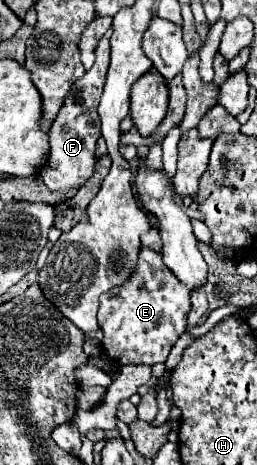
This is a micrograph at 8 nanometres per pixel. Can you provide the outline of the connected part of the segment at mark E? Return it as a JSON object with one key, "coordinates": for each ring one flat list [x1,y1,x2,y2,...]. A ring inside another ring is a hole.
{"coordinates":[[142,246,142,252,138,256,138,268,132,274,132,278,124,286,116,286,100,296,100,310,98,310,98,324,104,330,102,348,106,354,120,364,158,364,166,362,172,346,180,338,180,334,186,330,186,316,190,310,190,292,184,292,184,284,168,272,168,266,162,262,162,256,158,252,152,252,150,248]]}

